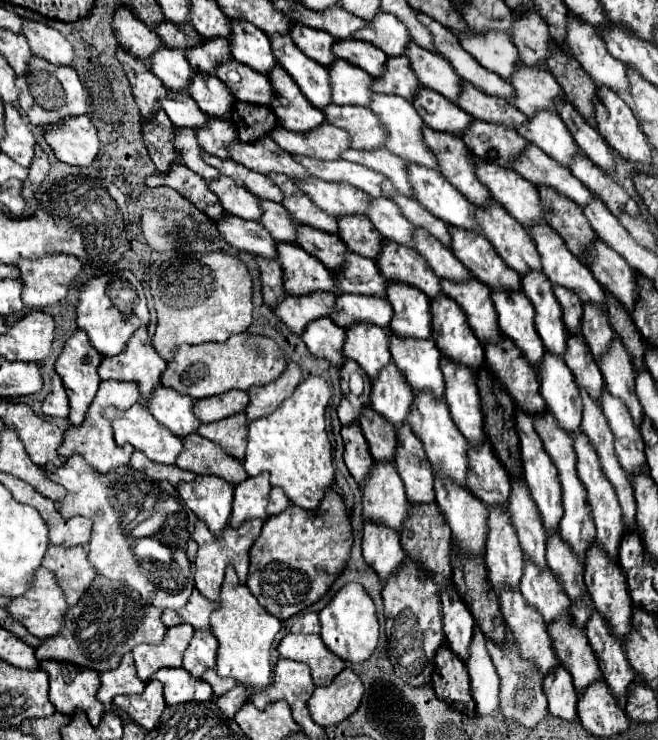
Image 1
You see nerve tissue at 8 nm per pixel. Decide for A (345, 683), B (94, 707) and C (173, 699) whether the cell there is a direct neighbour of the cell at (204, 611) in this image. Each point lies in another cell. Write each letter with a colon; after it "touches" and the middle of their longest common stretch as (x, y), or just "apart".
A: apart
B: apart
C: apart

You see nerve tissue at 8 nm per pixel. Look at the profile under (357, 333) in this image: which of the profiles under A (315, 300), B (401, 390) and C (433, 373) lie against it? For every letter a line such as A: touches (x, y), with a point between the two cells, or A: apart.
A: apart
B: touches (380, 372)
C: touches (389, 347)

